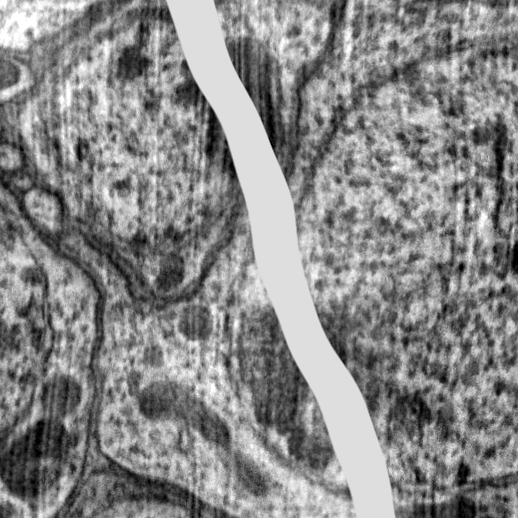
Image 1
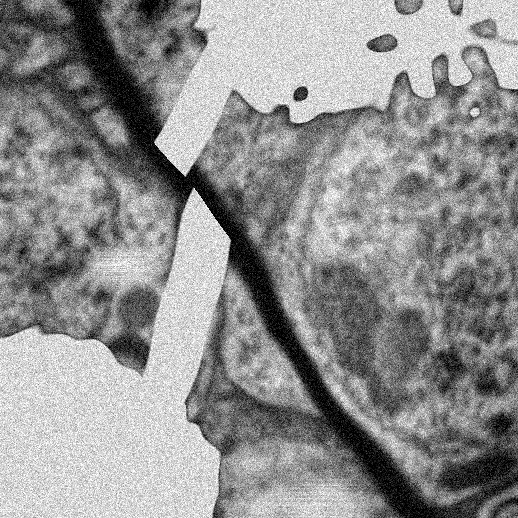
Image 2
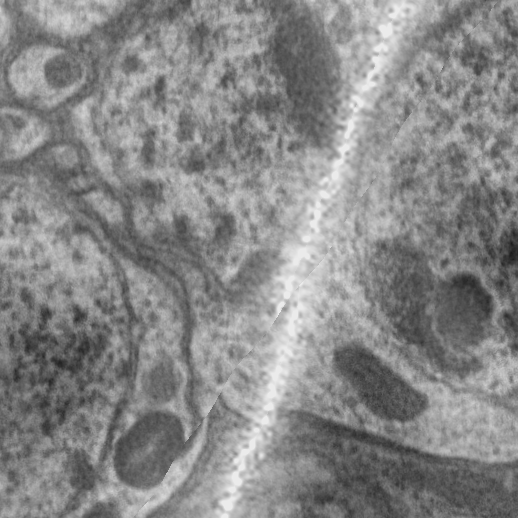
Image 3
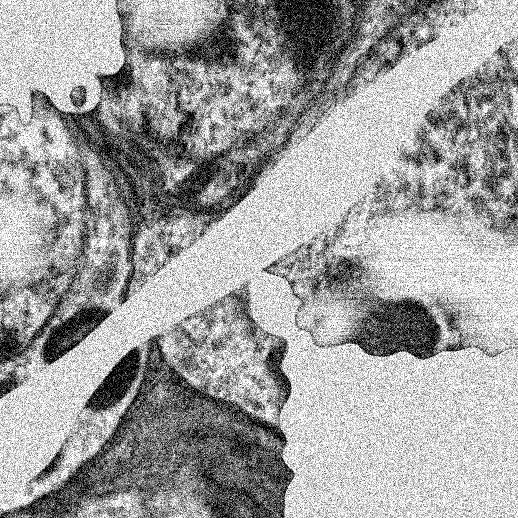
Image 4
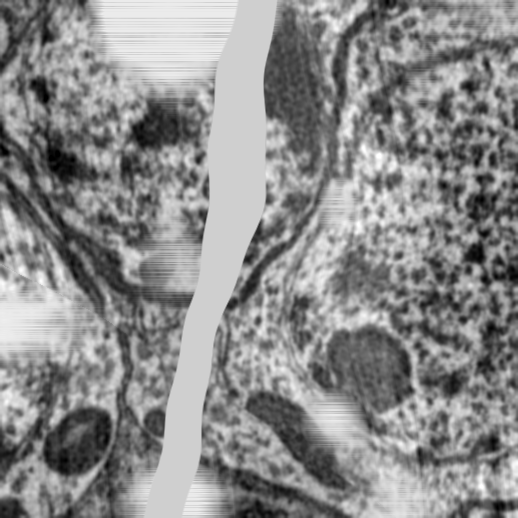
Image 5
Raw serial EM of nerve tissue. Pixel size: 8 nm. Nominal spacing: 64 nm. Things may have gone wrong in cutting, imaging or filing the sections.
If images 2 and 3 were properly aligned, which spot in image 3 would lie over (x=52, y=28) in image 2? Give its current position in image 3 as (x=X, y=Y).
(x=44, y=109)

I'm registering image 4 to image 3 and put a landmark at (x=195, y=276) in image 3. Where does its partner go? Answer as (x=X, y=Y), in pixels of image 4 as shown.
(x=153, y=171)

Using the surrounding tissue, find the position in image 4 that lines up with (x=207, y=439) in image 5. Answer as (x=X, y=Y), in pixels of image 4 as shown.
(x=201, y=371)

